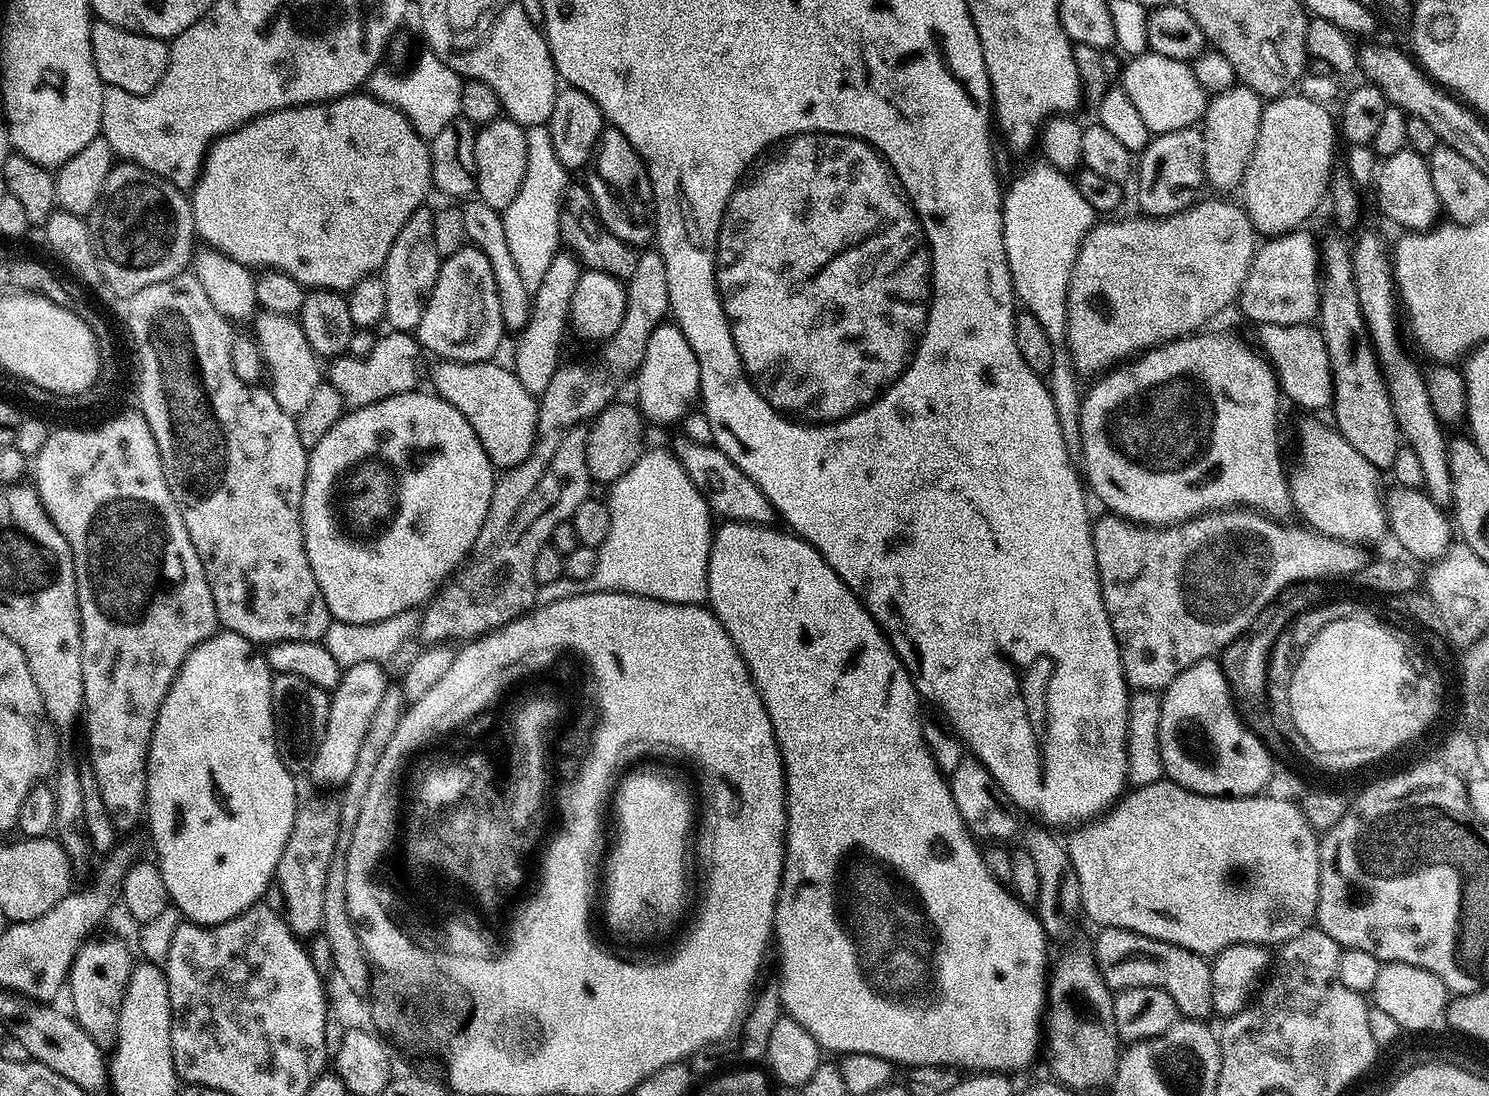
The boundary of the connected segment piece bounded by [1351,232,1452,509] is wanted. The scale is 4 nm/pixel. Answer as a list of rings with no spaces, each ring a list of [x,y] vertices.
[[[1364,232],[1360,237],[1357,238],[1356,244],[1351,245],[1352,249],[1352,265],[1354,266],[1354,286],[1358,290],[1358,306],[1362,310],[1362,318],[1366,322],[1366,326],[1368,327],[1368,337],[1372,339],[1372,349],[1376,352],[1376,361],[1380,364],[1380,370],[1384,373],[1384,381],[1386,382],[1386,386],[1388,387],[1388,397],[1390,398],[1390,406],[1394,410],[1394,418],[1398,422],[1398,426],[1400,427],[1400,434],[1403,440],[1403,443],[1407,445],[1407,447],[1412,448],[1414,450],[1414,454],[1418,454],[1418,459],[1422,465],[1422,474],[1424,475],[1424,486],[1423,491],[1428,493],[1429,498],[1438,505],[1439,508],[1447,509],[1452,502],[1452,479],[1450,478],[1450,466],[1448,465],[1448,440],[1446,439],[1446,435],[1444,436],[1444,432],[1446,432],[1445,425],[1440,423],[1440,420],[1434,414],[1434,410],[1430,406],[1430,394],[1426,394],[1426,386],[1424,385],[1424,377],[1422,375],[1421,365],[1416,365],[1414,361],[1408,357],[1408,352],[1404,349],[1404,344],[1400,341],[1400,328],[1402,332],[1402,324],[1396,321],[1396,312],[1398,316],[1398,296],[1394,291],[1394,281],[1392,278],[1392,270],[1390,267],[1390,252],[1386,247],[1384,249],[1384,240],[1379,236],[1376,232]]]

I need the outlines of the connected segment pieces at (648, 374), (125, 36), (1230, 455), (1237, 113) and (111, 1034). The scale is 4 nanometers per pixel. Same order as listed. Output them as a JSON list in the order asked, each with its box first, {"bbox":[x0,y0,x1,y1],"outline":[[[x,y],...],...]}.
[{"bbox":[635,322,701,423],"outline":[[[663,322],[650,334],[635,380],[638,407],[649,423],[679,423],[693,409],[693,402],[699,399],[701,370],[697,356],[675,323]]]},{"bbox":[87,18,169,96],"outline":[[[99,18],[93,21],[92,28],[89,27],[87,33],[94,54],[94,66],[100,75],[100,83],[139,96],[150,94],[154,86],[162,82],[162,74],[166,74],[169,41],[158,36],[131,32]]]},{"bbox":[1081,332,1293,526],"outline":[[[1228,332],[1193,334],[1178,340],[1169,340],[1156,348],[1140,353],[1131,362],[1125,362],[1091,381],[1092,389],[1083,393],[1081,402],[1082,450],[1085,464],[1082,467],[1087,487],[1102,498],[1109,513],[1122,516],[1134,524],[1167,526],[1193,520],[1206,512],[1218,512],[1225,508],[1250,508],[1273,518],[1288,518],[1293,515],[1292,495],[1288,489],[1286,467],[1280,461],[1280,440],[1276,437],[1276,407],[1282,401],[1276,371],[1255,347]]]},{"bbox":[1204,86,1265,194],"outline":[[[1237,86],[1225,92],[1215,93],[1209,99],[1204,112],[1204,179],[1217,188],[1217,193],[1228,194],[1231,188],[1239,189],[1244,183],[1250,158],[1254,154],[1254,142],[1258,142],[1258,126],[1262,122],[1265,101],[1254,90]]]},{"bbox":[67,936,132,1050],"outline":[[[104,936],[101,940],[89,938],[78,950],[68,974],[67,995],[72,995],[71,1015],[80,1023],[82,1030],[97,1046],[108,1050],[115,1045],[118,1030],[118,1014],[124,991],[132,973],[132,952],[116,936]]]}]

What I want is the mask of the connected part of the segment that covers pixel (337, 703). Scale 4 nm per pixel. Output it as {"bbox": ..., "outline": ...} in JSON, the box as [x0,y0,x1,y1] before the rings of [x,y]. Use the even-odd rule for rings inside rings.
{"bbox":[307,662,390,790],"outline":[[[362,662],[358,666],[343,669],[338,686],[330,693],[328,705],[330,714],[326,722],[326,734],[322,738],[322,746],[318,746],[318,754],[314,754],[314,762],[308,767],[307,775],[320,790],[340,790],[354,771],[358,750],[362,746],[362,738],[370,726],[370,717],[374,715],[378,702],[382,702],[382,694],[390,687],[390,680],[385,669],[374,662]]]}

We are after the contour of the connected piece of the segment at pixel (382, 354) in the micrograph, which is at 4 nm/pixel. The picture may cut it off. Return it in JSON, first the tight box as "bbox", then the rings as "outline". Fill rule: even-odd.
{"bbox":[326,331,422,409],"outline":[[[389,331],[388,336],[377,339],[374,350],[365,356],[340,355],[326,368],[326,380],[342,394],[349,409],[370,406],[382,402],[394,394],[417,391],[420,380],[420,356],[422,349],[411,332]],[[329,366],[329,368],[328,368]]]}

